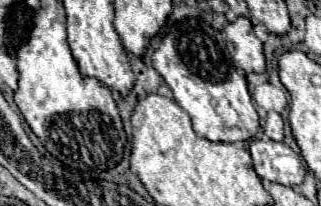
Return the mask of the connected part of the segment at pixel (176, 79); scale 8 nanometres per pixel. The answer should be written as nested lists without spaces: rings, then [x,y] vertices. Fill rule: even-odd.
[[[181,19],[177,21],[169,33],[161,39],[161,45],[153,53],[153,67],[171,87],[175,101],[189,113],[193,131],[209,141],[247,141],[259,129],[259,115],[255,111],[253,99],[247,91],[245,75],[235,67],[231,55],[227,53],[227,45],[223,41],[221,31],[213,29],[203,19]]]

